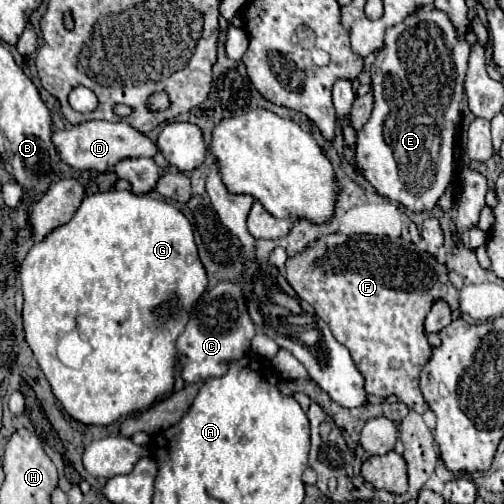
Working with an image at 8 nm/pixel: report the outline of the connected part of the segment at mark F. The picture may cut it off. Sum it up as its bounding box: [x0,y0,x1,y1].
[286,233,458,413]

